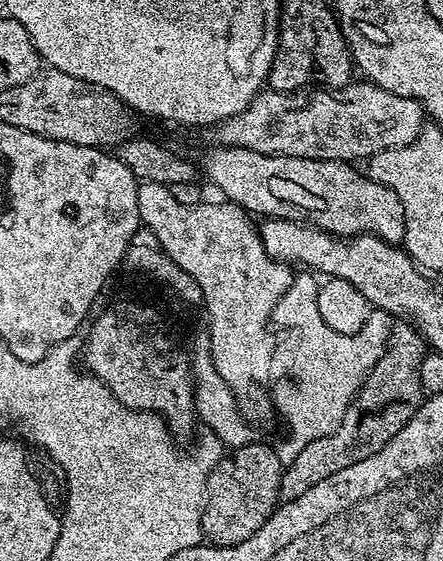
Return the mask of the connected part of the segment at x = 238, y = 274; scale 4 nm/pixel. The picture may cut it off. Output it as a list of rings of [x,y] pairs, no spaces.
[[[142,182],[137,191],[139,204],[139,220],[146,228],[161,239],[161,247],[181,267],[181,271],[193,275],[197,279],[197,287],[201,287],[203,296],[202,308],[207,309],[207,321],[211,334],[211,354],[213,367],[217,367],[217,375],[225,379],[231,389],[235,402],[239,405],[239,412],[247,418],[248,422],[267,421],[273,417],[273,397],[263,386],[263,381],[272,380],[268,370],[269,354],[271,349],[270,324],[275,316],[277,303],[289,291],[293,280],[292,266],[285,261],[273,259],[265,251],[259,238],[259,231],[252,214],[240,207],[232,205],[226,199],[219,201],[204,200],[198,205],[177,203],[173,199],[170,185],[161,183]]]

